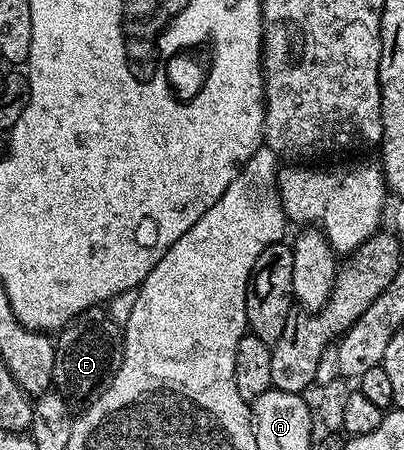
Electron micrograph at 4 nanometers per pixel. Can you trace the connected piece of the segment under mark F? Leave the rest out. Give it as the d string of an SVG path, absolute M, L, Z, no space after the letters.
M91 312L82 321L68 323L58 332L54 345L53 387L68 401L90 400L114 379L123 360L123 347L115 327L99 317L98 312Z

